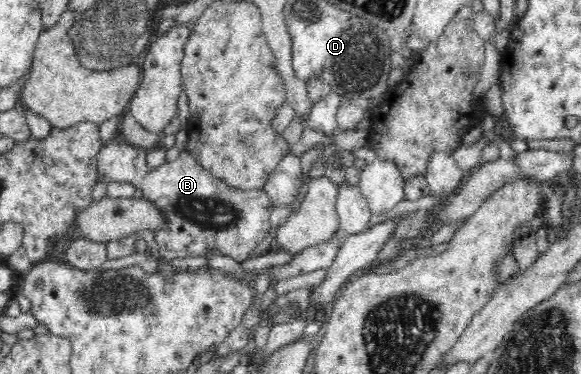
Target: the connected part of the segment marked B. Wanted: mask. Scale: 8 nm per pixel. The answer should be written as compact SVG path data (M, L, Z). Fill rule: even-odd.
M110 141L99 151L99 181L126 182L136 185L144 197L153 201L167 218L166 227L152 234L158 252L166 262L177 258L214 255L230 257L238 263L249 258L249 253L264 241L270 229L273 207L263 188L239 190L204 169L187 151L180 152L176 161L160 165L150 171L146 165L148 151L126 143Z

